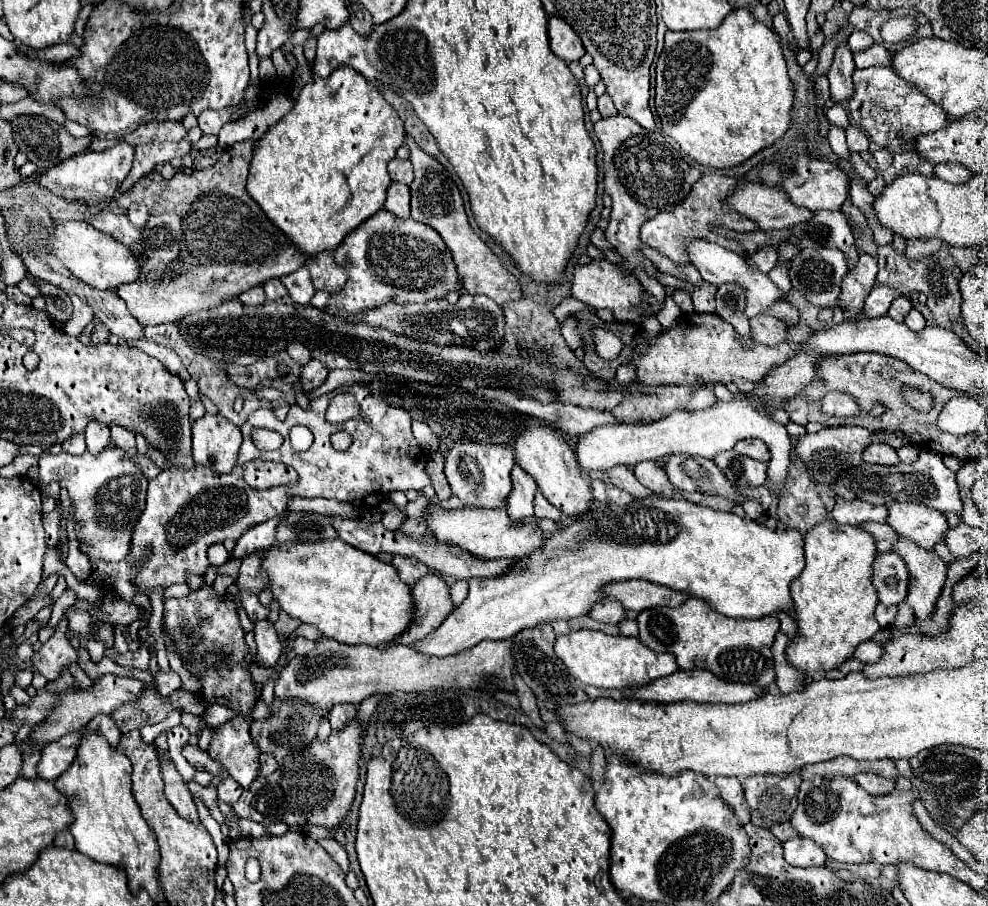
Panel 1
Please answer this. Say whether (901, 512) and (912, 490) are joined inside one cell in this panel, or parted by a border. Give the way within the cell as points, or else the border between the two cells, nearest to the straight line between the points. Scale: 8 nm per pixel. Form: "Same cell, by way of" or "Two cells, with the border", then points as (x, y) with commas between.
Two cells, with the border (887, 506), (892, 502), (916, 503), (919, 505), (924, 505), (929, 509), (936, 509), (937, 511), (946, 514)

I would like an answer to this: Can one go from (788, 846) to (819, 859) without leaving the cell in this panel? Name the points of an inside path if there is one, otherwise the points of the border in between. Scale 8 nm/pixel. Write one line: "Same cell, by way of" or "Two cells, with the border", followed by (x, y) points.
Same cell, by way of (806, 853), (818, 856)

